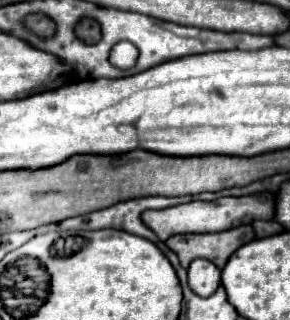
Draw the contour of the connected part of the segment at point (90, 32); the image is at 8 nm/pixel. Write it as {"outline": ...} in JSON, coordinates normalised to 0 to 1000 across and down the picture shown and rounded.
{"outline":[[[279,56],[272,63],[279,75],[266,75],[259,88],[259,106],[293,131],[293,138],[334,138],[348,125],[348,88],[334,75],[334,63],[321,56]]]}

